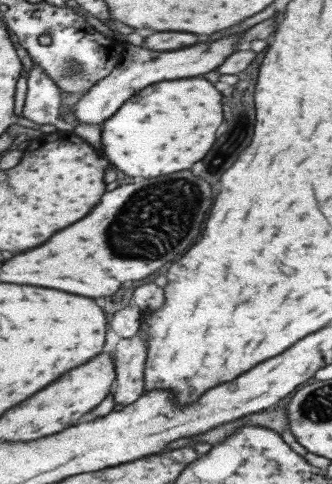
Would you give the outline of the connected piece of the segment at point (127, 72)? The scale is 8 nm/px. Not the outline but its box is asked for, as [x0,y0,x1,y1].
[72,34,238,125]

